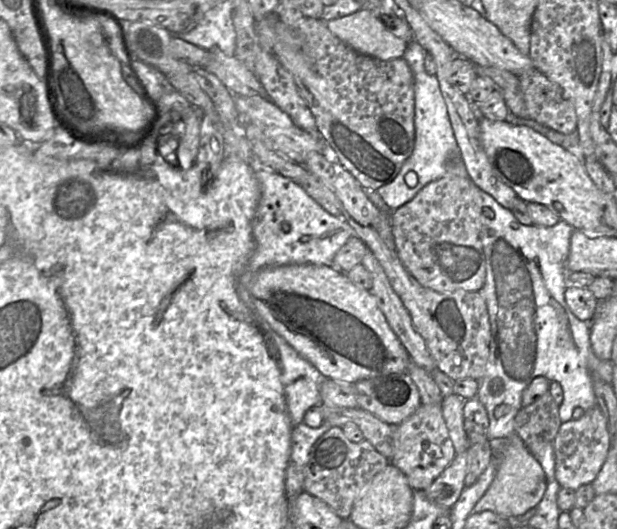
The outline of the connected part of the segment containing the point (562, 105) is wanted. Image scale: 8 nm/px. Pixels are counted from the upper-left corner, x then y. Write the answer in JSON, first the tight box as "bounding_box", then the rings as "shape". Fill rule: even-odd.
{"bounding_box":[518,68,576,134],"shape":[[[536,68],[518,76],[528,117],[562,134],[576,130],[574,104],[563,98],[562,88]]]}

